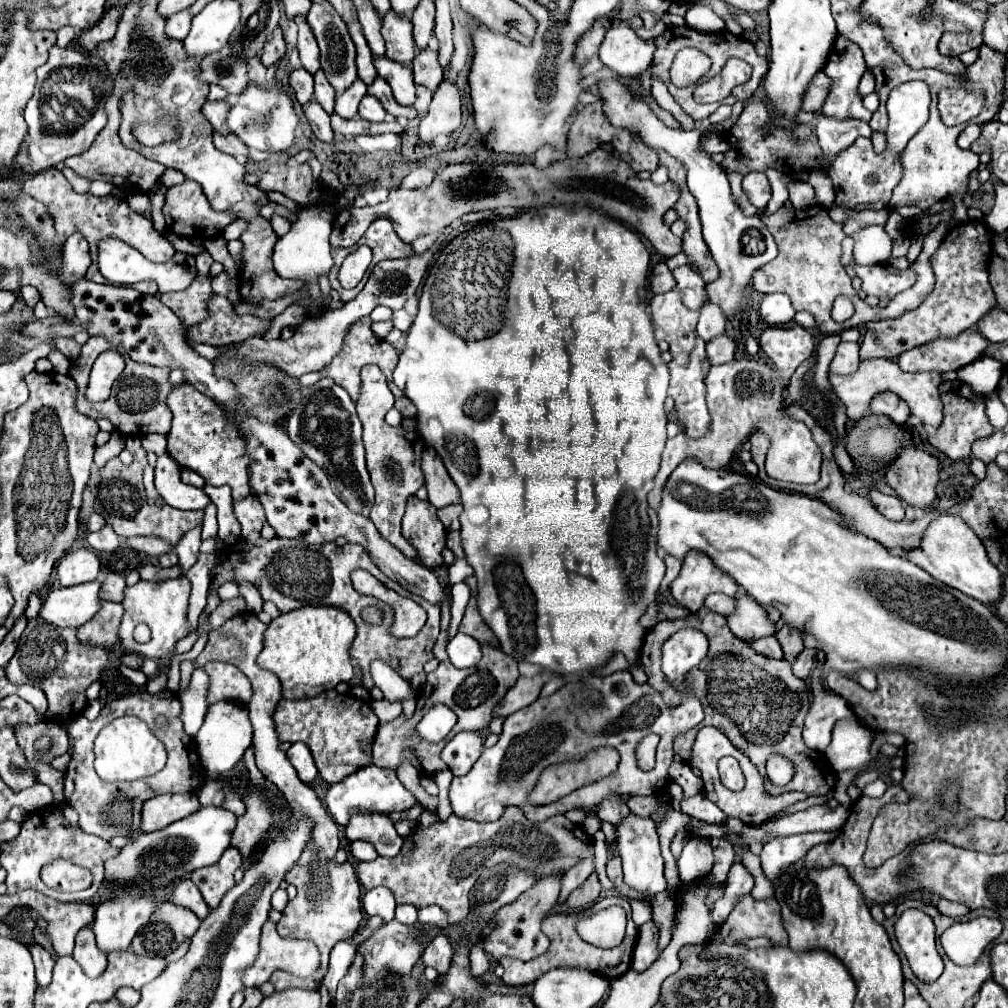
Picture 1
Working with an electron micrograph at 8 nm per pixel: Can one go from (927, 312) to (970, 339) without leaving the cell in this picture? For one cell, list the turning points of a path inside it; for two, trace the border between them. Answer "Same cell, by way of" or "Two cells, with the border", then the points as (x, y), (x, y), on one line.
Two cells, with the border (896, 360), (905, 351), (917, 348), (919, 345), (928, 343), (930, 340), (953, 338), (960, 335), (965, 329), (975, 327)

